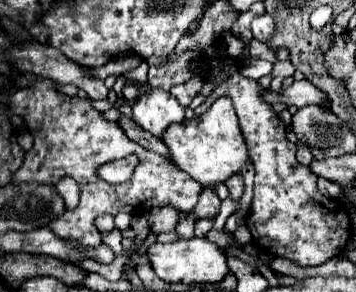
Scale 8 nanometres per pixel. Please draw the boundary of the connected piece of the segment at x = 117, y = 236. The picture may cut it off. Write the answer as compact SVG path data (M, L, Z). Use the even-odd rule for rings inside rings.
M115 228L111 233L102 234L102 243L108 245L115 255L120 254L123 251L121 244L122 234L121 231Z

